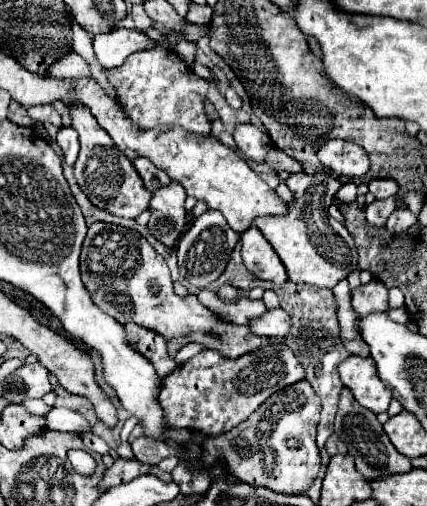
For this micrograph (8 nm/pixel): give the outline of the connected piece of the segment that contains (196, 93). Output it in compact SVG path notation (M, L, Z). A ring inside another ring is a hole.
M157 45L147 51L137 51L127 57L121 69L105 71L111 85L117 89L117 99L123 103L125 113L139 127L155 127L155 125L181 125L187 131L209 135L211 121L203 111L207 81L197 77L173 51Z

